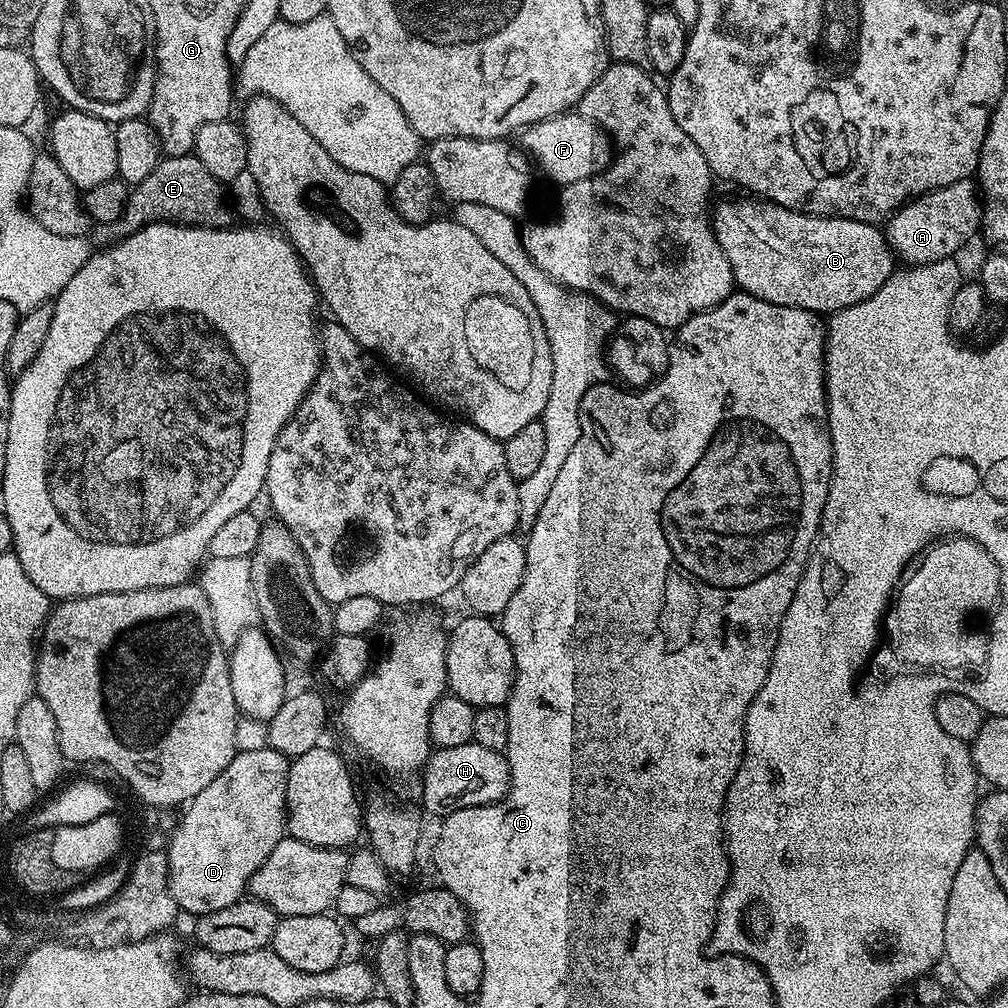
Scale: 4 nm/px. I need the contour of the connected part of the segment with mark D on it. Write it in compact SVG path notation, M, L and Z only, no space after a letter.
M266 747L260 750L250 750L249 752L237 751L236 757L230 762L230 766L226 770L222 770L222 774L218 774L218 778L214 778L214 782L210 782L210 786L206 786L206 790L202 790L202 794L198 794L189 800L183 809L184 817L180 820L180 825L176 829L171 830L170 839L167 841L166 855L168 857L168 889L174 898L177 909L181 913L189 912L192 918L199 918L210 914L214 910L226 910L226 906L237 904L238 901L248 892L248 883L250 878L262 866L262 862L266 862L266 858L270 858L270 850L274 850L274 846L278 846L280 840L286 836L286 782L288 781L288 765L289 757L282 755L278 750Z

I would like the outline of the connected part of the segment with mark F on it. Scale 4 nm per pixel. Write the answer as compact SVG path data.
M569 110L549 120L529 124L519 133L519 147L556 183L556 186L573 184L605 172L614 159L614 144L607 132L579 111Z

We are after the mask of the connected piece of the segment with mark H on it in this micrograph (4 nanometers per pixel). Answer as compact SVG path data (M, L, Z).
M474 743L436 748L424 763L423 776L424 789L420 792L424 799L423 811L443 818L454 810L496 804L504 799L508 792L508 757L503 752L486 750L486 746Z

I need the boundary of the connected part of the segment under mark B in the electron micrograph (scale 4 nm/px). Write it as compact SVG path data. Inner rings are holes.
M763 198L748 199L752 200L724 200L717 208L715 205L714 211L710 216L712 232L722 246L722 254L726 254L726 262L730 262L735 287L741 292L748 292L754 298L762 298L766 302L777 304L778 306L801 308L807 312L815 312L817 314L831 314L843 308L854 306L858 302L878 294L878 290L882 290L882 286L892 277L892 273L897 271L897 257L894 255L892 247L888 244L887 235L881 229L879 232L879 227L876 224L867 224L857 220L844 220L840 216L815 216L809 212L799 212L793 208L778 206L772 200Z

